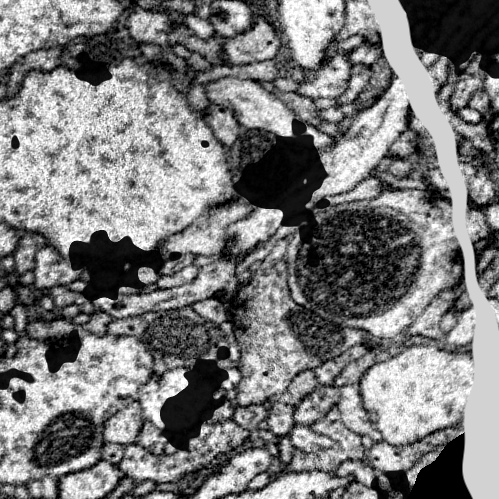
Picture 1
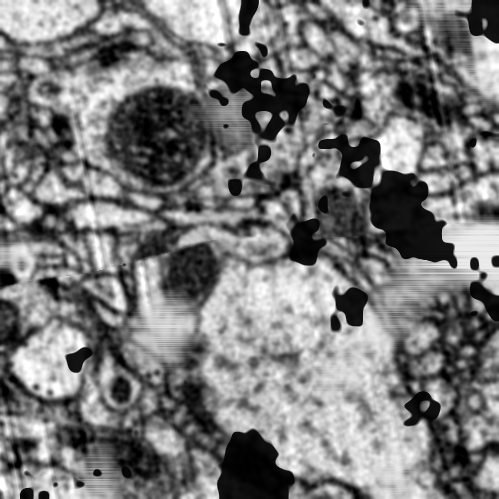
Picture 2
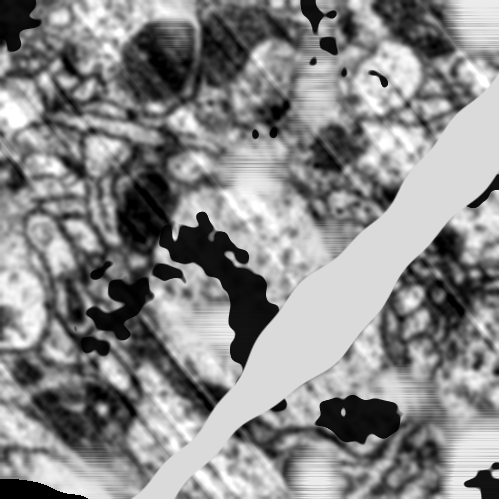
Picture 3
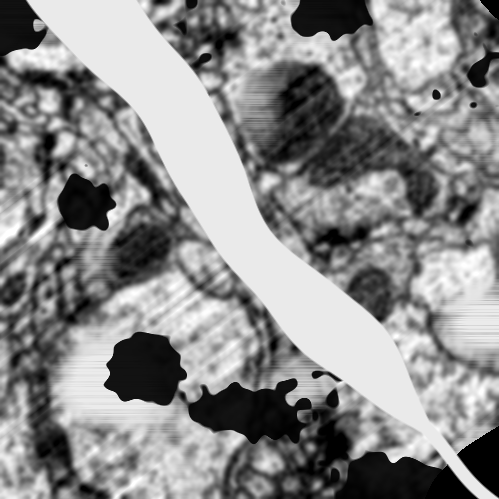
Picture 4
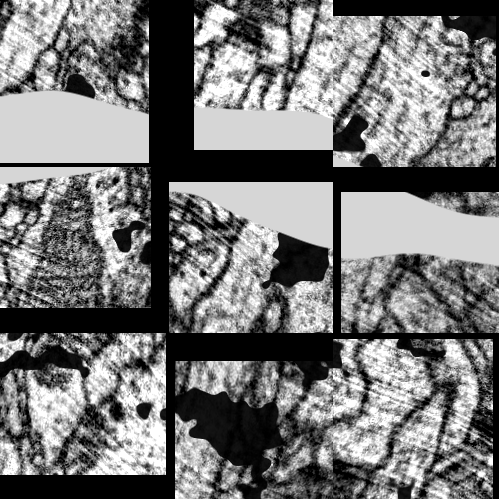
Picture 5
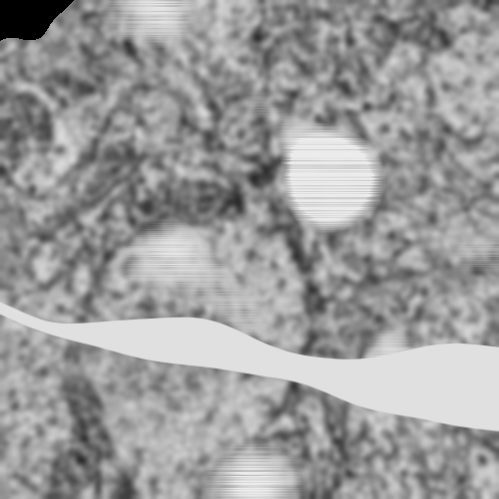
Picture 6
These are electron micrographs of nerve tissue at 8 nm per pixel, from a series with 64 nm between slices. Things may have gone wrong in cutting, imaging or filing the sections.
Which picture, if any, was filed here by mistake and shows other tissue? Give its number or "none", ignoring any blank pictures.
5

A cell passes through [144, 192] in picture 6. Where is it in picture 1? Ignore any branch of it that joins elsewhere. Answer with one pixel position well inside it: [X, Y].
[330, 80]

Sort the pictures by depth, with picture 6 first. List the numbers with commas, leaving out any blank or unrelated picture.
6, 3, 4, 2, 1

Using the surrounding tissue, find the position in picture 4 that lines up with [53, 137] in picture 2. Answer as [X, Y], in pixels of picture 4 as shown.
[214, 42]

